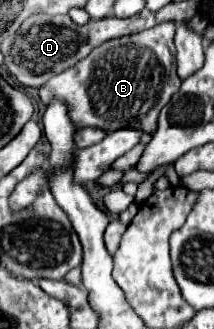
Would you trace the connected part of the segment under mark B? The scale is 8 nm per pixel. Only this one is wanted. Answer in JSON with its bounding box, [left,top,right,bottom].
[39,22,181,134]

